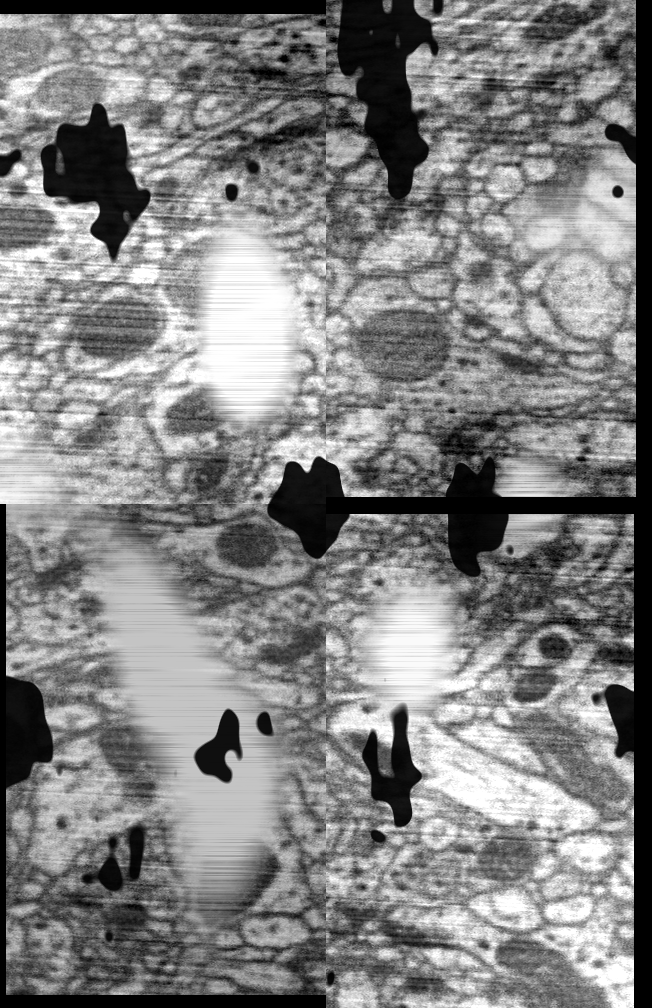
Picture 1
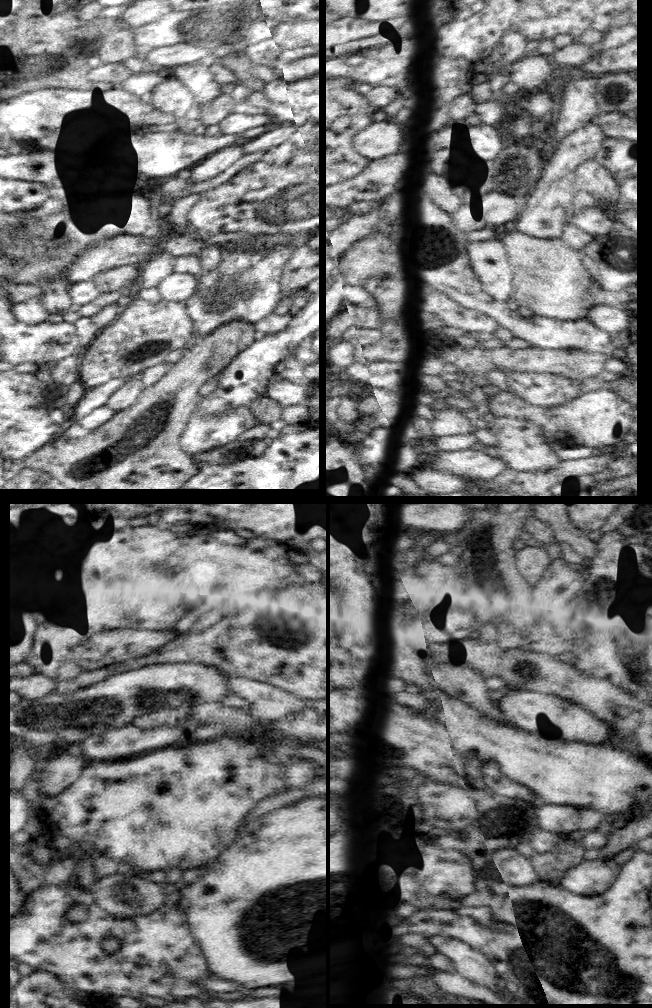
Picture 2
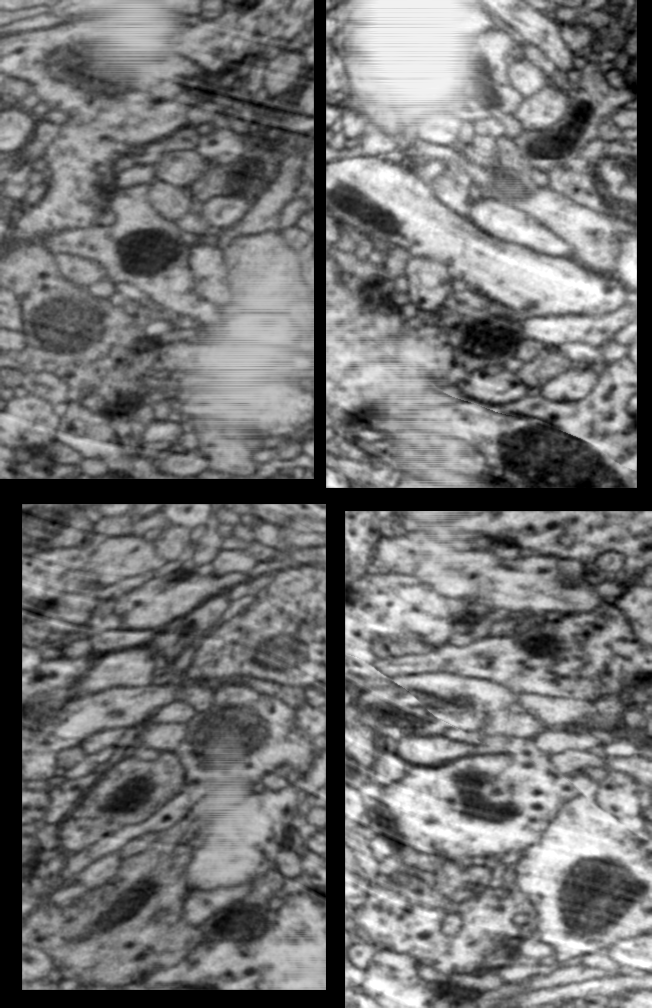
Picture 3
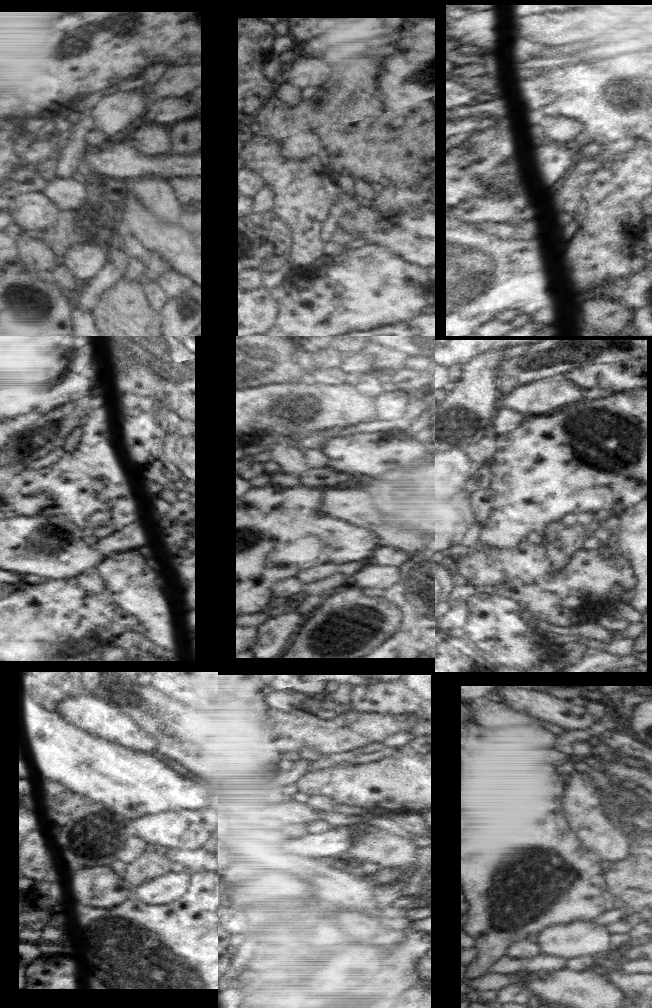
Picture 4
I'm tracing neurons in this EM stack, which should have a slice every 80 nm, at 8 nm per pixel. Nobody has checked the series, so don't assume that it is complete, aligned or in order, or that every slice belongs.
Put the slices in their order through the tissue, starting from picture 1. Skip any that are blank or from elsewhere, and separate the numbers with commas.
1, 4, 3, 2

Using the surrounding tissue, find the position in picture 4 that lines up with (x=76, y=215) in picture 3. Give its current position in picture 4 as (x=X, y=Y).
(x=603, y=259)

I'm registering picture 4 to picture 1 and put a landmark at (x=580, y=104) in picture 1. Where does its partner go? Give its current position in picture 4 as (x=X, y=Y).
(x=105, y=127)

